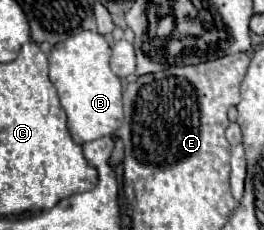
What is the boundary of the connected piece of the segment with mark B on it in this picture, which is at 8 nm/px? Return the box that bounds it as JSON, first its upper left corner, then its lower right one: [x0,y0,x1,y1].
[49,32,123,144]

